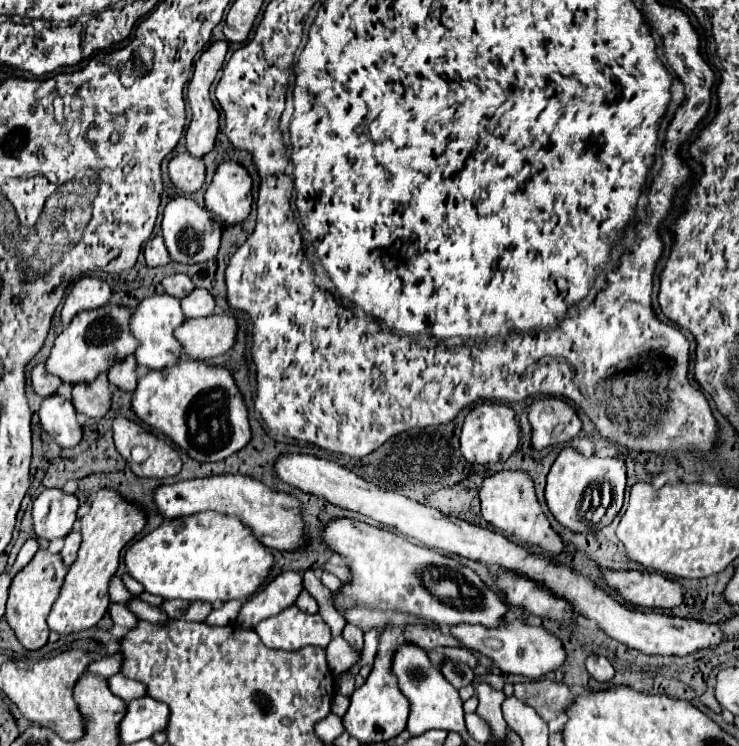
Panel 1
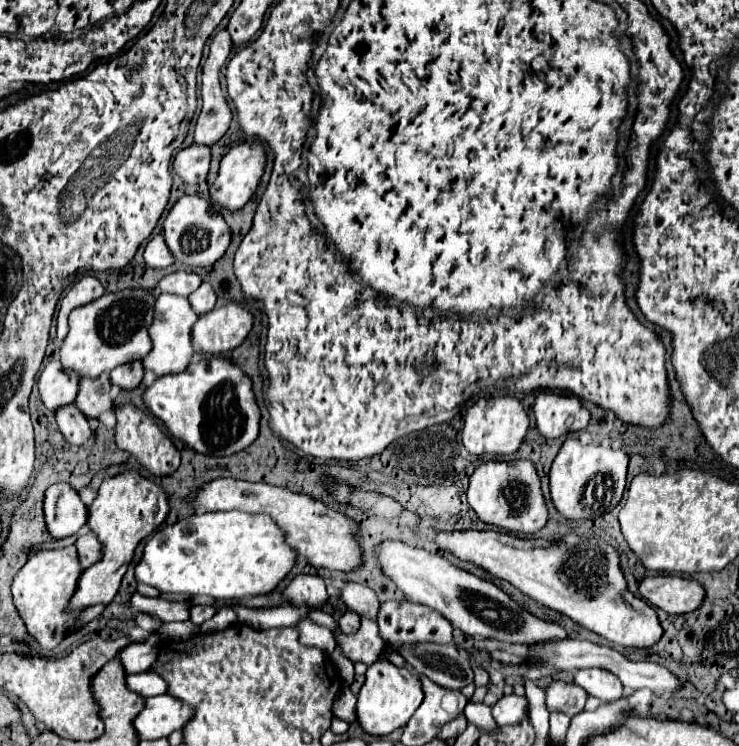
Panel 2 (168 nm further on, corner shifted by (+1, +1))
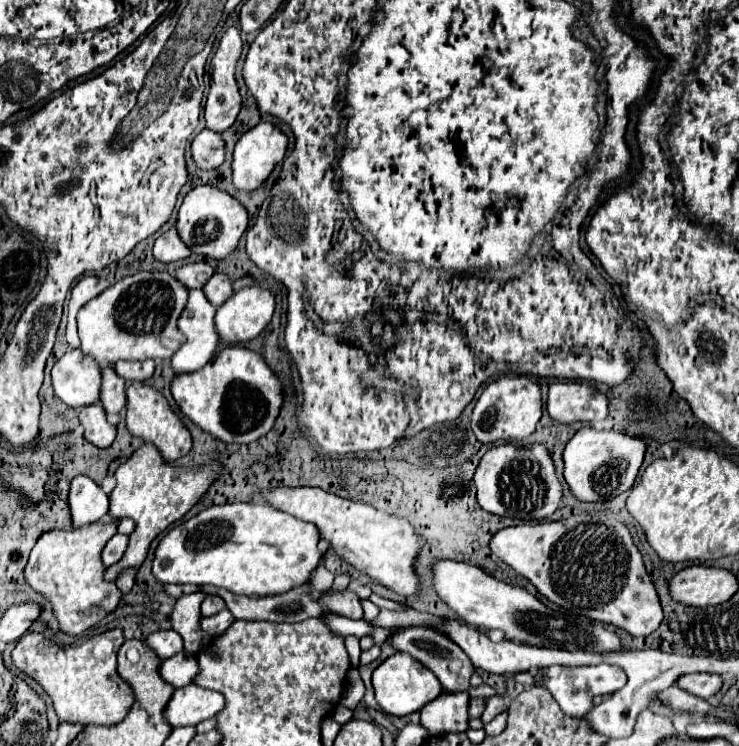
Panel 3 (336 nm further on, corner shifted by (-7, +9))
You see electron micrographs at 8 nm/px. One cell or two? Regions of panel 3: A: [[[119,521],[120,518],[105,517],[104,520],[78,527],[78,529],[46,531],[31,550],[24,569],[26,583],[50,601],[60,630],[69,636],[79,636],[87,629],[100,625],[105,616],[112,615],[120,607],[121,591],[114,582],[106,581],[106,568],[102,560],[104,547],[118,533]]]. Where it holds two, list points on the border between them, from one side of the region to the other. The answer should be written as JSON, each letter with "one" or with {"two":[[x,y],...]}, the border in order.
{"A":"one"}

